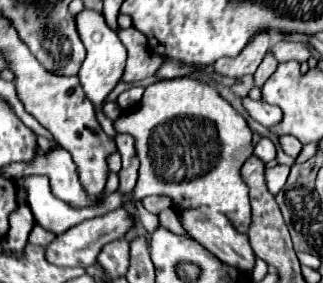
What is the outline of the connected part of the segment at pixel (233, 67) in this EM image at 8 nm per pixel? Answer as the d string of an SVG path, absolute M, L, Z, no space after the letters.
M262 30L260 34L252 36L252 42L248 42L242 52L234 58L220 58L214 62L214 72L228 78L242 78L246 74L254 74L258 64L262 62L266 50L270 48L270 30Z

